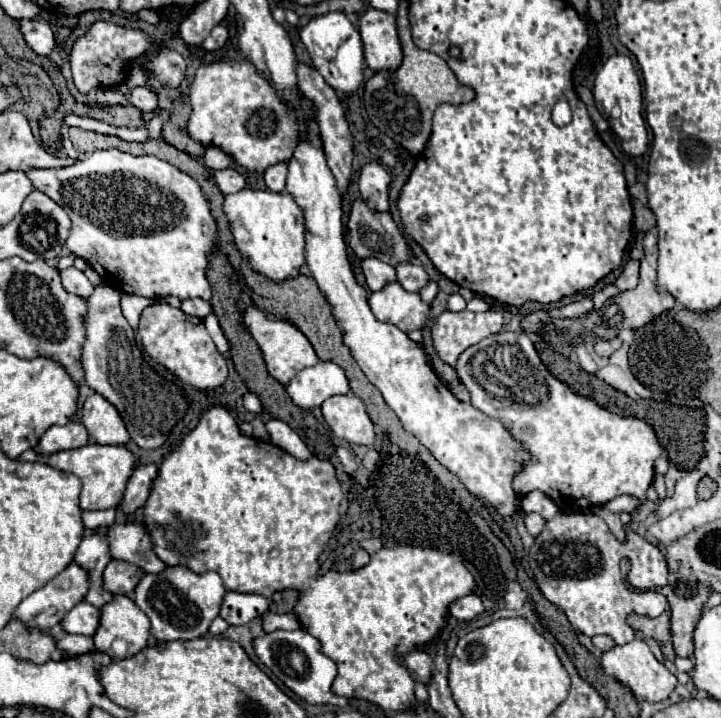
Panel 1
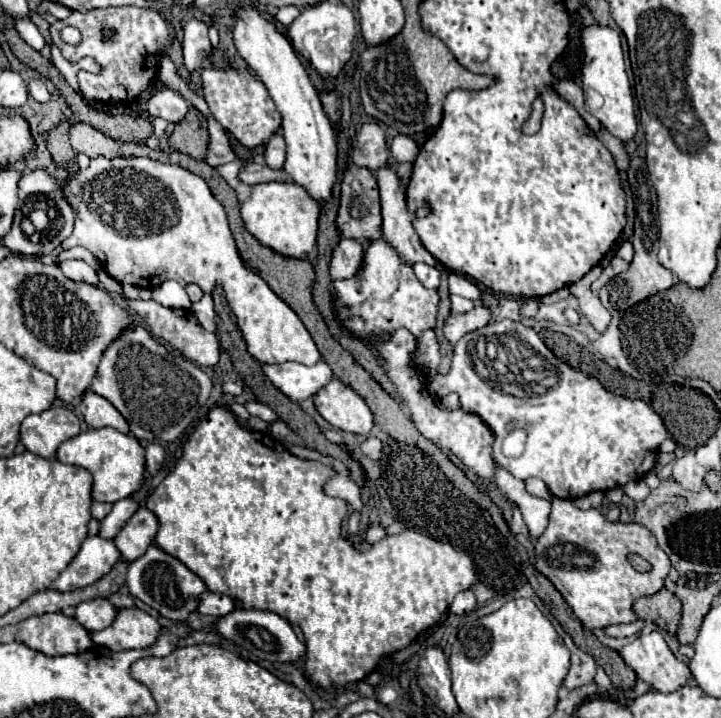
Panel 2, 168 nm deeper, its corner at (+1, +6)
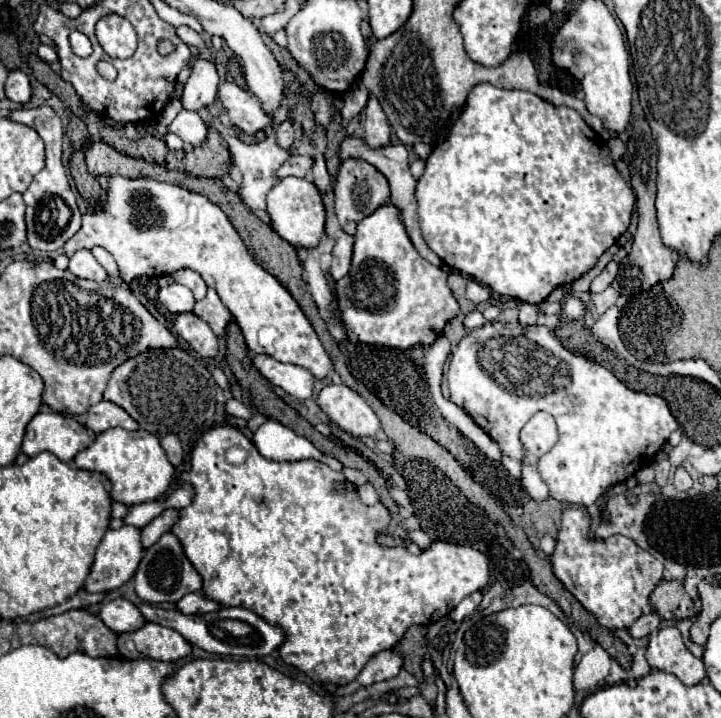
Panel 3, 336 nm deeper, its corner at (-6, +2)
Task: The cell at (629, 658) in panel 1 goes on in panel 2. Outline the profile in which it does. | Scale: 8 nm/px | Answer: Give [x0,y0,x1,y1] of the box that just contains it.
[620,630,692,694]

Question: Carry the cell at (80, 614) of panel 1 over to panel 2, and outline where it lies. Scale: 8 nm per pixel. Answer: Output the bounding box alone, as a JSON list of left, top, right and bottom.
[76,598,118,632]

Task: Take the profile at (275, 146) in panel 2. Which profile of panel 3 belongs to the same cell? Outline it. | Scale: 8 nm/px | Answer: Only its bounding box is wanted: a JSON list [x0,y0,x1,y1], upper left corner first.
[275,122,295,150]

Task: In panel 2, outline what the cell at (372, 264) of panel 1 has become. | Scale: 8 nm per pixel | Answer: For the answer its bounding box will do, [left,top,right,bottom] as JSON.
[330,238,364,280]

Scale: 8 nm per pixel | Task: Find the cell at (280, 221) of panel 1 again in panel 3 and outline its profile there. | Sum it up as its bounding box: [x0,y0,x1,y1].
[267,178,325,248]

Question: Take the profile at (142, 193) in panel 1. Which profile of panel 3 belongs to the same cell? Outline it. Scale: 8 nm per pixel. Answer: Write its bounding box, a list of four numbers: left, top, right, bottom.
[65,174,333,380]

